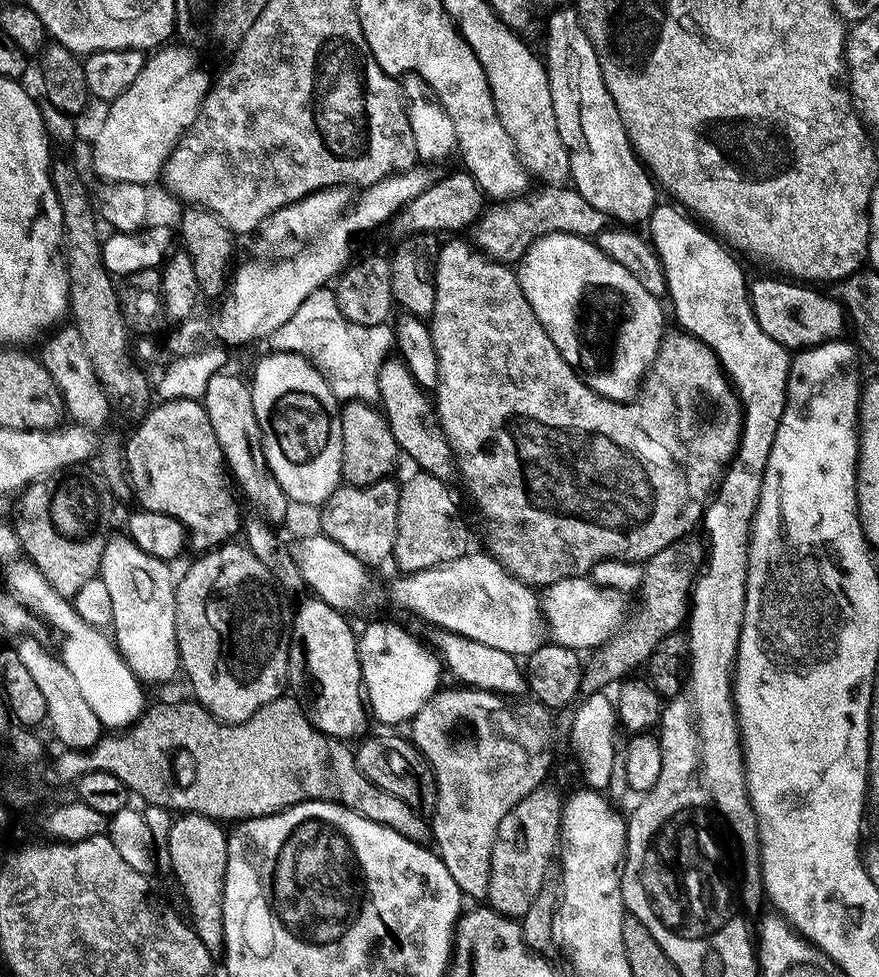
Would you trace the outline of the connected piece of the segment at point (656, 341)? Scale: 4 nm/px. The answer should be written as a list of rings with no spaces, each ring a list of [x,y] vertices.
[[[559,232],[553,236],[539,237],[533,243],[532,249],[528,251],[518,265],[520,285],[530,302],[530,306],[534,306],[534,314],[538,314],[538,318],[543,322],[545,330],[550,334],[554,346],[558,346],[562,358],[566,358],[568,365],[580,373],[584,383],[598,393],[598,395],[604,396],[608,400],[628,402],[635,399],[641,391],[644,378],[652,368],[652,364],[656,360],[656,355],[660,352],[660,345],[664,342],[666,329],[664,329],[663,307],[665,305],[661,301],[655,300],[650,294],[650,290],[646,290],[646,286],[642,286],[642,282],[638,282],[638,278],[634,278],[634,274],[630,274],[630,270],[626,270],[620,265],[619,259],[612,257],[611,260],[596,244],[599,243],[582,236],[571,236],[565,232]]]

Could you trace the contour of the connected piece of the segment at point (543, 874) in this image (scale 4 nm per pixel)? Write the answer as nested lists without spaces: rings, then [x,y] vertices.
[[[530,806],[515,807],[502,820],[498,838],[495,839],[491,858],[490,890],[487,903],[489,907],[504,917],[520,921],[534,906],[535,899],[548,883],[550,868],[556,860],[563,829],[563,807]]]

